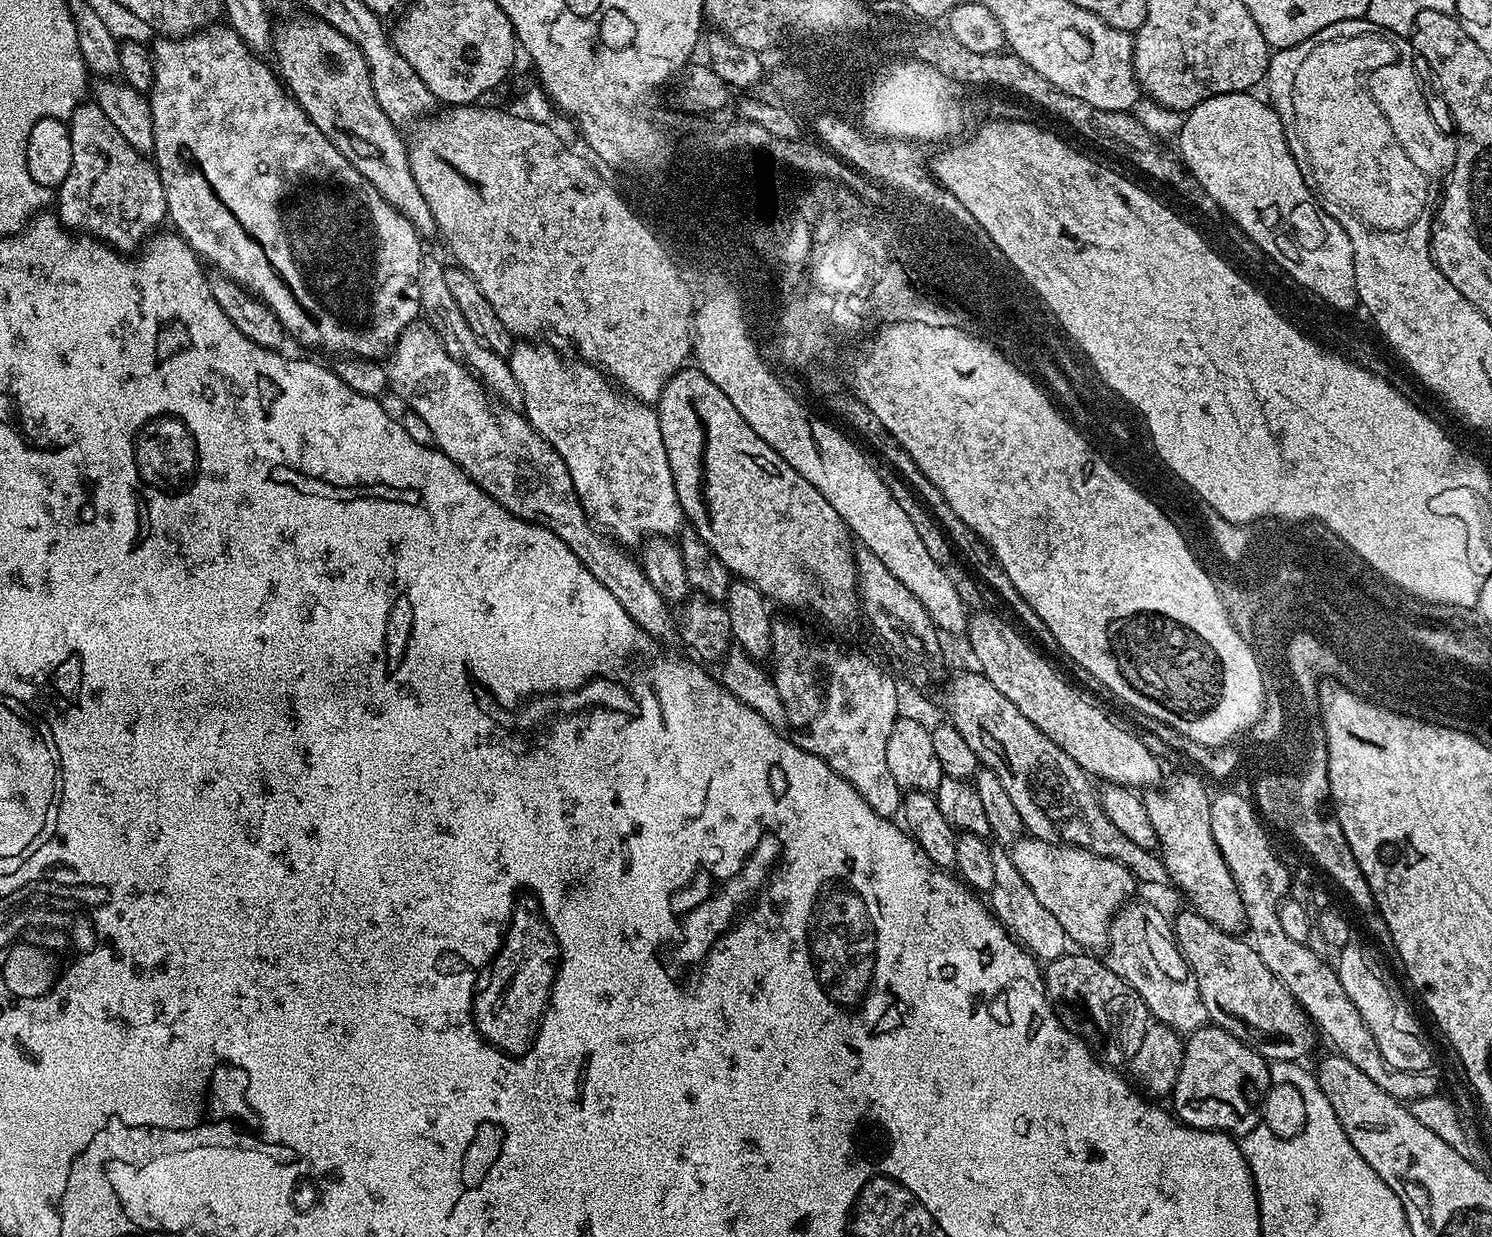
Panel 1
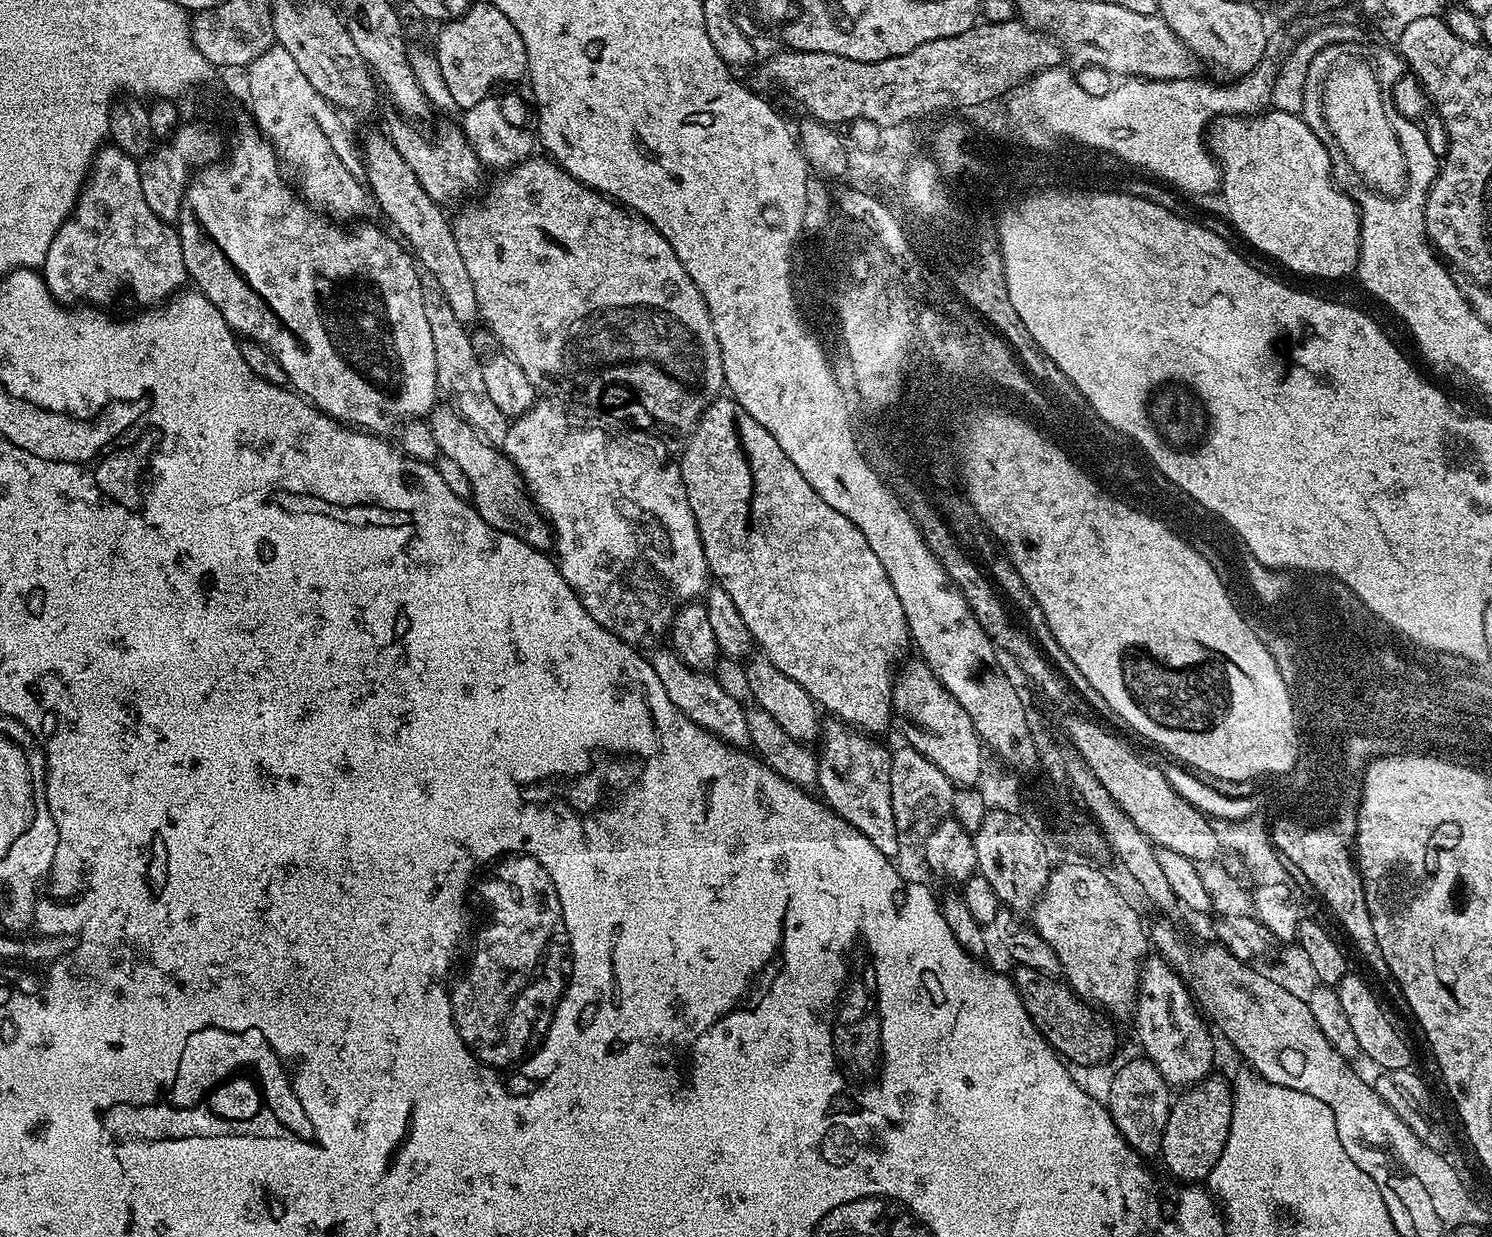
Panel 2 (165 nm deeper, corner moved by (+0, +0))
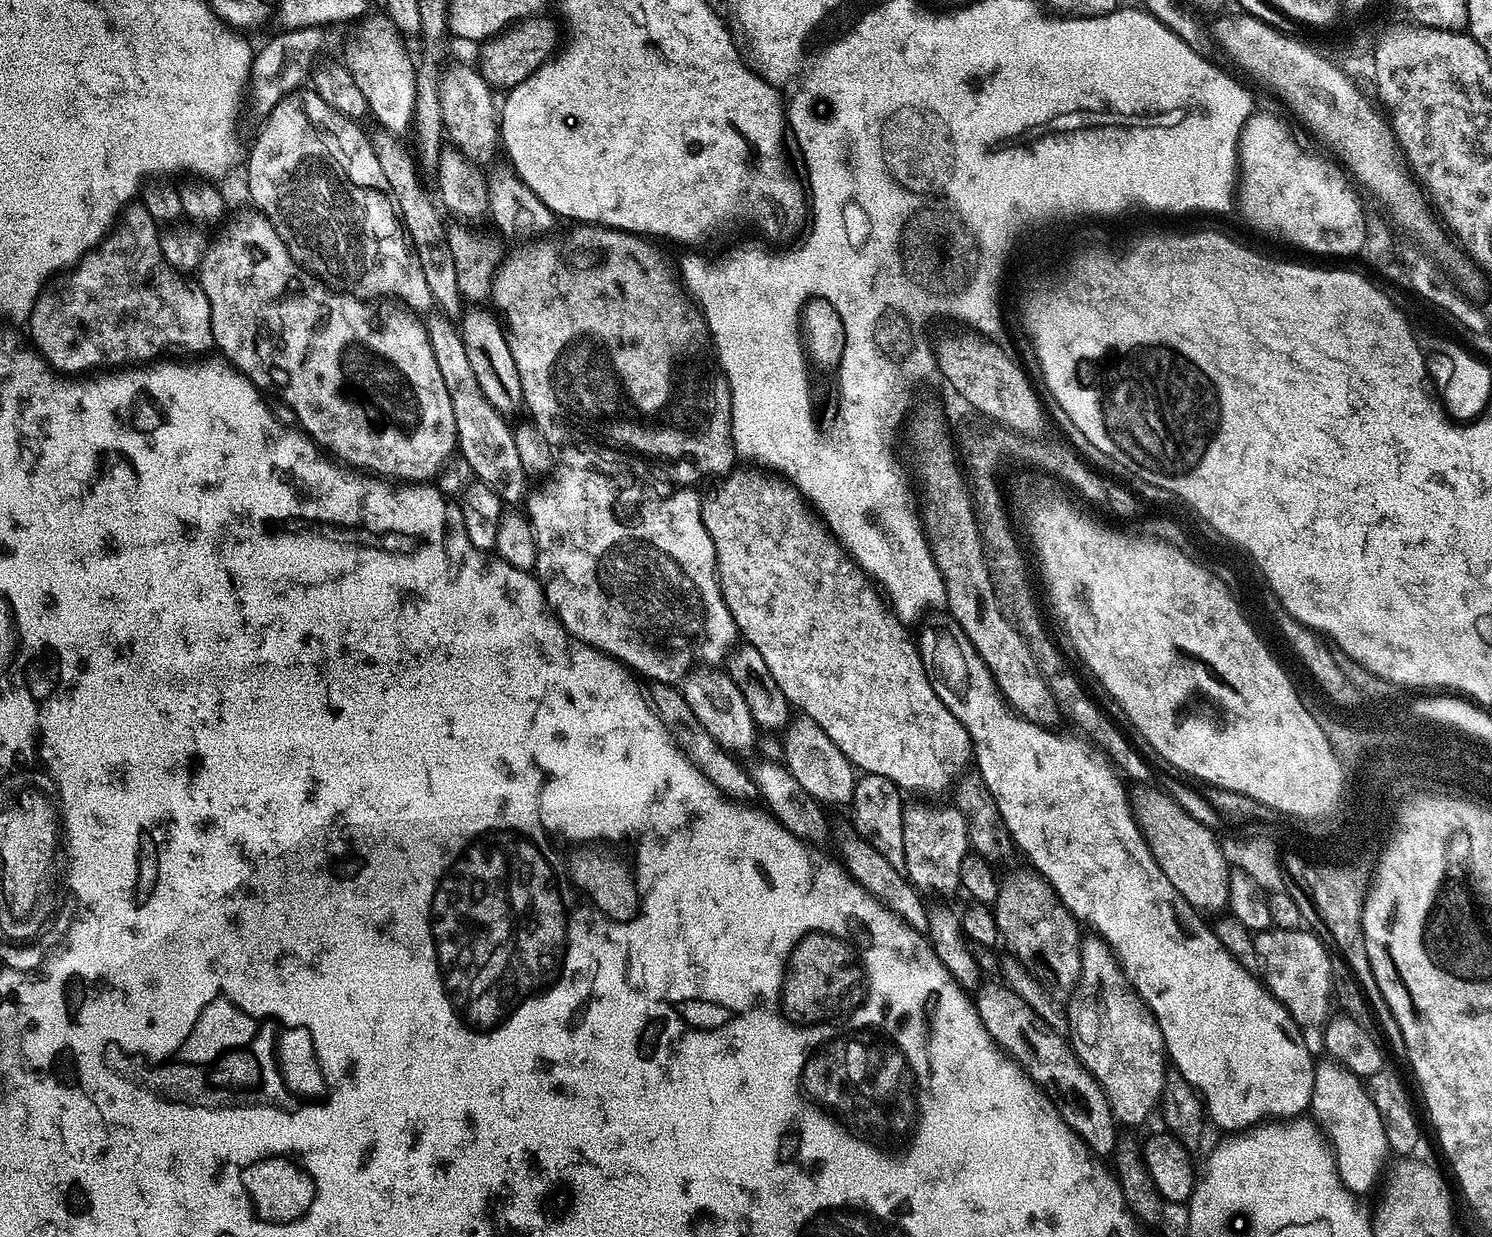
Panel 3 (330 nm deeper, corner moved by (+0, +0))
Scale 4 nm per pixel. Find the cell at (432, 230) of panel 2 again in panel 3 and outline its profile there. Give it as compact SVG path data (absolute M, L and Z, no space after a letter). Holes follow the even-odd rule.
M468 306L458 320L458 329L465 347L467 361L474 370L482 394L501 414L521 411L524 403L522 382L518 378L518 366L514 366L514 354L510 354L508 333L495 311L484 306Z

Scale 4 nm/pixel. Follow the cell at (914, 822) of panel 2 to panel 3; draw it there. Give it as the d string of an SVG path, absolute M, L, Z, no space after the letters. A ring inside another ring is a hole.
M911 804L904 809L902 818L902 846L906 846L906 862L903 871L909 881L921 893L937 892L937 897L948 898L952 891L960 888L960 871L962 860L970 855L968 842L968 823L962 813L954 806L943 808L940 804Z

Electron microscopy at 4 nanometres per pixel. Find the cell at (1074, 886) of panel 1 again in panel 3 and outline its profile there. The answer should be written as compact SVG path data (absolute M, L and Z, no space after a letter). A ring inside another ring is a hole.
M1088 934L1080 941L1080 983L1071 993L1072 1001L1067 1001L1068 1030L1070 1043L1076 1057L1086 1066L1086 1070L1102 1086L1106 1098L1110 1102L1110 1110L1114 1114L1117 1125L1140 1124L1151 1112L1157 1111L1164 1095L1166 1083L1166 1049L1160 1023L1146 1006L1146 1002L1134 991L1124 975L1119 960L1112 952L1112 947L1095 934Z

